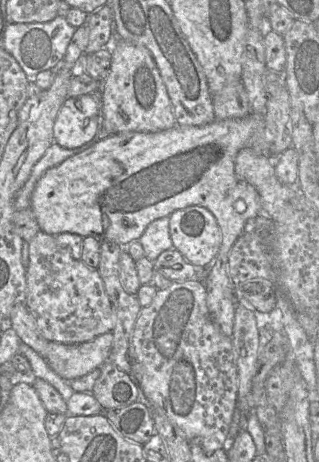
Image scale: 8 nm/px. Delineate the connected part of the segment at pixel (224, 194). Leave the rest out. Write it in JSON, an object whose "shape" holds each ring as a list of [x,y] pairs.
{"shape":[[[251,113],[242,119],[215,120],[200,127],[176,126],[157,133],[128,132],[110,135],[94,143],[89,149],[72,156],[61,164],[47,170],[38,180],[31,195],[30,209],[39,224],[40,231],[57,236],[71,233],[83,238],[93,237],[101,241],[113,241],[128,246],[139,241],[146,228],[155,220],[169,217],[174,211],[189,206],[202,206],[216,218],[222,234],[217,256],[210,262],[204,280],[207,308],[212,321],[221,332],[231,337],[237,307],[235,284],[228,270],[230,251],[245,231],[246,224],[262,212],[260,196],[252,185],[238,180],[235,159],[238,152],[249,148],[258,154],[269,156],[269,143],[265,134],[264,115]]]}

